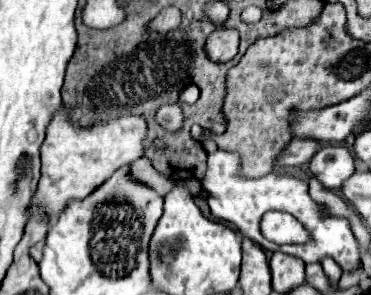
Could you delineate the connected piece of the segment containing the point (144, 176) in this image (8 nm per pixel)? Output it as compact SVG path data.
M142 156L140 160L136 160L136 162L132 164L132 176L134 176L136 180L148 184L150 188L154 188L154 190L156 190L158 194L162 194L162 196L164 196L164 194L172 188L172 184L174 184L172 180L169 180L169 178L158 172L146 156Z

